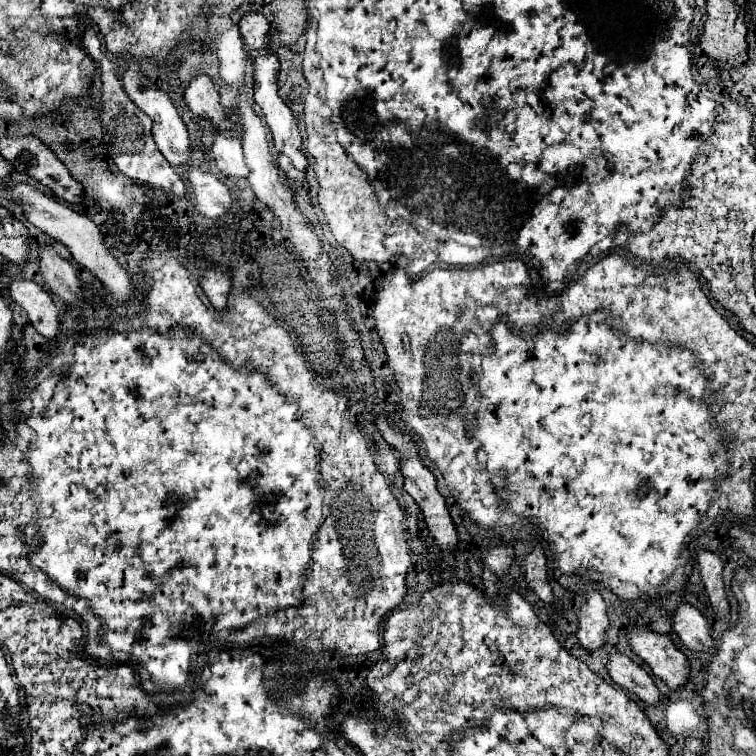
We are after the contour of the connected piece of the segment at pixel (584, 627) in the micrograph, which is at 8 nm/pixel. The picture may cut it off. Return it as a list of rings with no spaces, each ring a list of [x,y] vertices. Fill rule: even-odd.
[[[593,588],[585,592],[585,600],[577,610],[577,638],[587,650],[595,650],[603,646],[605,630],[609,628],[609,618],[605,614],[605,602],[601,594]]]

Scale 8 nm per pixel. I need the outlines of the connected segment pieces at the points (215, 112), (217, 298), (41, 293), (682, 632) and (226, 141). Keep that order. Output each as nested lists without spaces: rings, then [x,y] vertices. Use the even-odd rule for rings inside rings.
[[[197,74],[189,80],[189,84],[185,88],[185,102],[193,114],[213,120],[213,124],[219,130],[233,130],[235,128],[235,124],[231,124],[227,120],[227,114],[225,114],[223,106],[219,104],[219,94],[217,94],[209,76]]]
[[[211,268],[211,270],[205,272],[205,276],[201,280],[201,288],[209,296],[211,304],[217,310],[223,310],[223,306],[227,302],[227,294],[231,290],[231,274],[217,270],[217,268]]]
[[[13,278],[7,290],[11,300],[27,312],[29,322],[35,326],[35,330],[45,338],[55,338],[59,330],[57,322],[59,312],[51,302],[49,292],[45,292],[37,282],[25,278]]]
[[[681,604],[671,614],[671,622],[673,622],[673,632],[681,638],[681,642],[687,648],[709,650],[713,646],[713,638],[709,634],[705,616],[691,604]]]
[[[217,132],[211,150],[215,156],[217,168],[225,176],[233,176],[233,178],[247,176],[247,166],[245,166],[243,152],[241,152],[241,142],[239,142],[239,138],[231,136],[231,132]]]

